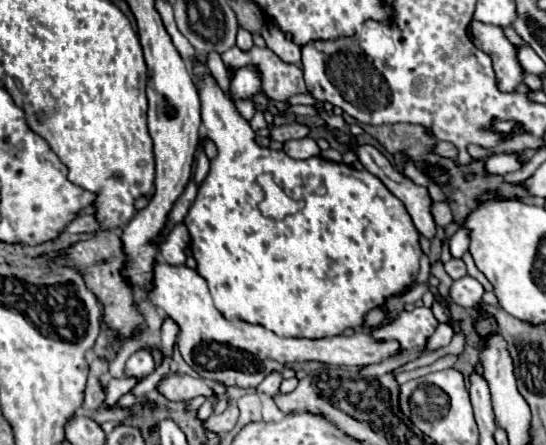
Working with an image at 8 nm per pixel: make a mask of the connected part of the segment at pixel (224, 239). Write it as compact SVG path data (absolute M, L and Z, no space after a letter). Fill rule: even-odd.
M195 62L193 76L199 80L205 136L217 144L219 152L211 160L209 174L199 186L197 198L183 222L189 228L189 246L197 260L197 272L207 280L213 302L227 320L259 324L285 338L329 338L343 334L347 328L363 326L369 310L383 306L391 296L403 294L415 282L421 258L419 232L413 228L413 220L401 200L377 176L347 164L323 160L321 156L293 160L283 150L257 146L249 122L235 110L235 104L221 92L207 68ZM265 172L271 172L289 196L303 198L305 208L281 222L265 218L257 208L263 200L257 176Z

